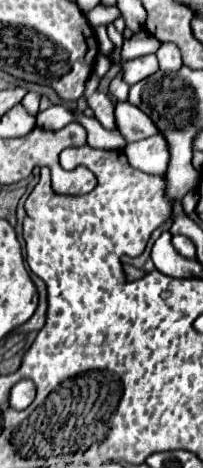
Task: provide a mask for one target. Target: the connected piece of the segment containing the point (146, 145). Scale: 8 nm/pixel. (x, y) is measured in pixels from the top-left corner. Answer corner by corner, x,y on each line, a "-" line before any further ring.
160,133
148,137
148,139
136,141
136,143
128,143
124,147
124,151
126,151
132,167
136,167
144,173
150,173
150,175
164,173
166,165
170,161
168,145

